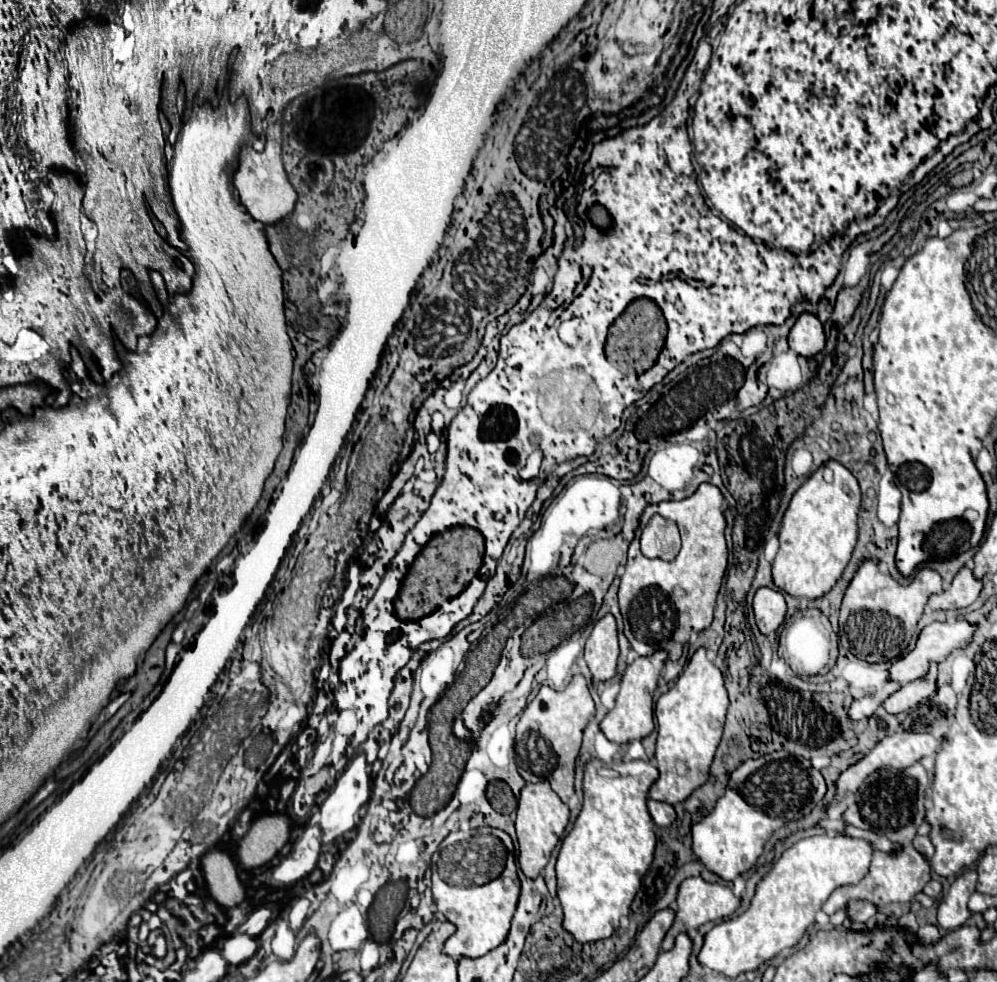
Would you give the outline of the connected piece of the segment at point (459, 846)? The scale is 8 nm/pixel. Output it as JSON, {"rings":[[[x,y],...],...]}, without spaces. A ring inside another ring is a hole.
{"rings":[[[479,829],[467,841],[459,841],[447,847],[447,851],[441,851],[437,863],[439,873],[433,873],[433,901],[447,921],[457,927],[443,947],[443,951],[453,959],[481,957],[507,937],[517,907],[519,877],[511,837],[505,833],[499,837],[491,835],[489,829]],[[447,879],[455,879],[455,883],[449,885]]]}

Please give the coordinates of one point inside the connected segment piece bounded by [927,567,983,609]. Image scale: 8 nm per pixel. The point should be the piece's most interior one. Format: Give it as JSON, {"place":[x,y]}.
{"place":[964,590]}

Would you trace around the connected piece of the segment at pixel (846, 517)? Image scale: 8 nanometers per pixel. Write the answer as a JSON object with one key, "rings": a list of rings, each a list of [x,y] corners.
{"rings":[[[829,461],[829,467],[833,469],[835,479],[825,483],[821,471],[815,471],[793,493],[779,529],[779,551],[773,561],[773,583],[797,599],[823,597],[845,571],[857,541],[857,513],[861,505],[859,483],[841,463]]]}

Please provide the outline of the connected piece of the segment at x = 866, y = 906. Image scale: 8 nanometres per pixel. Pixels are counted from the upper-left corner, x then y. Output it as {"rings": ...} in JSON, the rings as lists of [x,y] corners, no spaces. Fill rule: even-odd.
{"rings":[[[851,901],[847,905],[847,915],[851,921],[861,921],[861,923],[867,923],[869,917],[875,915],[875,905],[873,903],[867,903],[867,901]]]}

